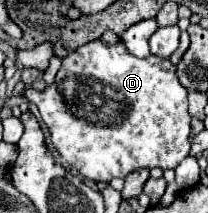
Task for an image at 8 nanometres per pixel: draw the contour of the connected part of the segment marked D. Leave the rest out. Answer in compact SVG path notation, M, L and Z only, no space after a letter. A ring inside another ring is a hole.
M92 40L64 58L52 86L48 86L44 92L38 92L34 88L26 88L24 92L24 98L38 106L42 120L50 130L52 144L60 152L62 160L78 174L94 182L126 178L138 168L176 168L190 154L188 136L192 116L188 112L188 92L180 86L176 66L170 60L162 60L156 56L136 58L126 50L124 44L106 46L100 40ZM68 76L74 76L74 90L70 90L70 94L64 94L60 84Z

